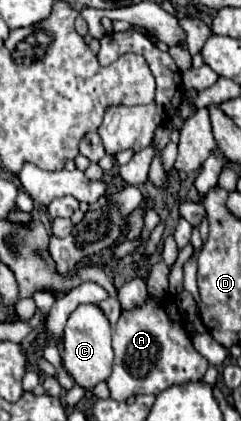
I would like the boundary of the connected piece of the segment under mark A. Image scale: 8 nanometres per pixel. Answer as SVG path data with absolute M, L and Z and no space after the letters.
M152 298L134 310L122 310L114 328L112 348L114 368L106 384L114 400L128 400L138 394L160 394L176 384L198 382L208 368L208 360L194 348L182 320L172 320L166 302L154 302Z

